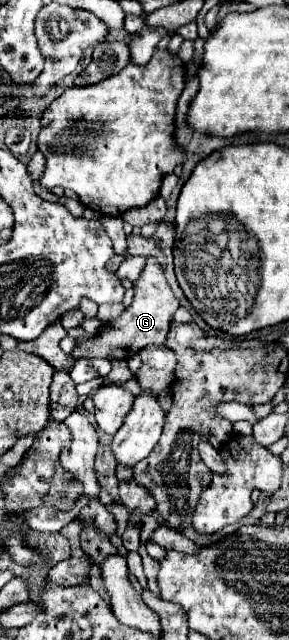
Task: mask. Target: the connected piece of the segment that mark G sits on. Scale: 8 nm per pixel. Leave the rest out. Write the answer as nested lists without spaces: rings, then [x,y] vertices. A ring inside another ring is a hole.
[[[150,257],[146,259],[146,267],[142,271],[142,277],[134,285],[136,285],[134,303],[128,309],[124,309],[124,313],[120,317],[104,323],[100,327],[98,335],[92,335],[88,339],[78,337],[76,339],[78,347],[70,353],[72,361],[78,361],[80,357],[88,357],[88,359],[102,357],[102,359],[110,359],[110,361],[130,359],[146,345],[152,345],[152,343],[160,345],[166,341],[166,335],[168,335],[168,329],[172,323],[172,315],[176,313],[176,309],[180,305],[178,305],[178,299],[172,295],[168,283],[164,279],[162,267],[158,265],[156,259],[150,259]]]

